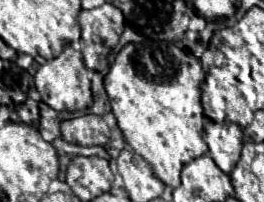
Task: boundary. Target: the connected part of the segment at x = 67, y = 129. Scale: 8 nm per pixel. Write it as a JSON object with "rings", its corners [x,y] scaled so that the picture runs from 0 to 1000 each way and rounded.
{"rings":[[[322,564],[288,589],[227,609],[235,688],[288,718],[402,718],[417,688],[417,639],[371,569]]]}

